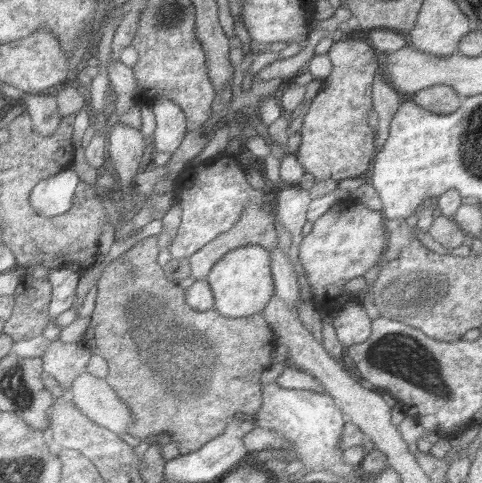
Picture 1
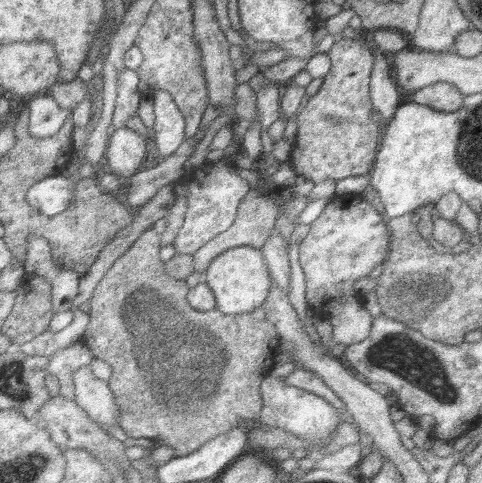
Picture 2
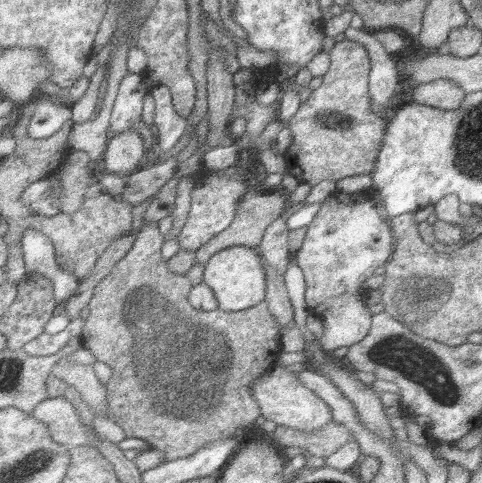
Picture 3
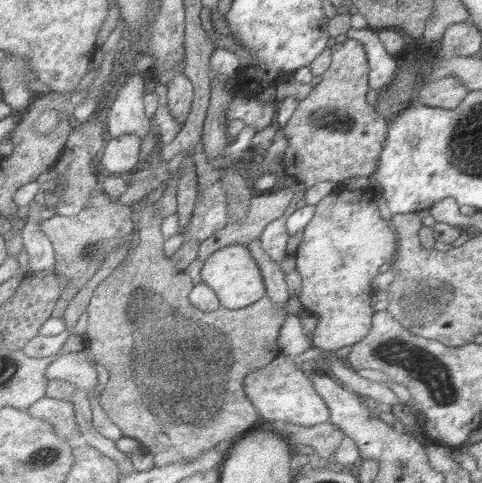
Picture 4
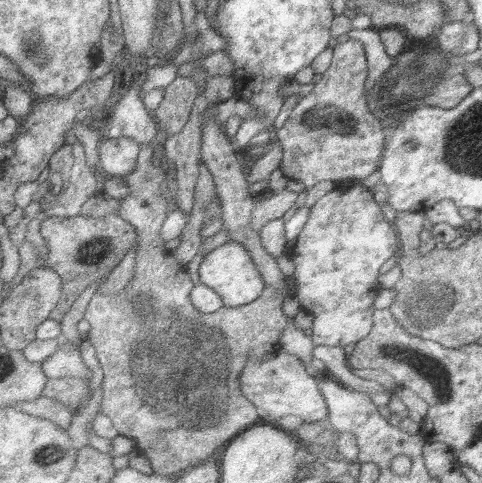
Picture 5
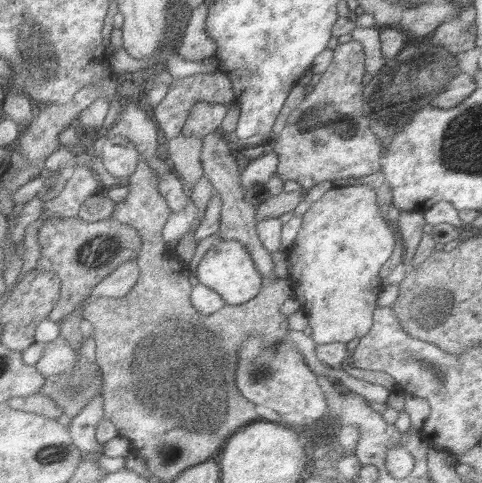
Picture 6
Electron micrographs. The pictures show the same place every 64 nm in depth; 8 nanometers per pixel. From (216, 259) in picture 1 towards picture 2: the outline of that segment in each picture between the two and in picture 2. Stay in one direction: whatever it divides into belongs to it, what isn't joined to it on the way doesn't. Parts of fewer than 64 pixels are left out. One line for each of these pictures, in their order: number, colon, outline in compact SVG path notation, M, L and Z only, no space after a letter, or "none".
2: M253 190L253 194L247 196L247 200L243 200L243 206L239 210L239 218L235 222L235 226L227 232L223 232L219 238L213 238L207 246L203 246L203 250L199 250L193 260L195 260L195 268L199 274L207 274L207 270L211 268L213 260L217 256L223 256L223 252L231 250L231 248L241 248L241 246L251 246L257 250L263 250L263 246L267 246L267 242L271 240L271 236L275 234L275 226L277 220L281 218L281 204L277 204L277 200L265 198L265 190Z

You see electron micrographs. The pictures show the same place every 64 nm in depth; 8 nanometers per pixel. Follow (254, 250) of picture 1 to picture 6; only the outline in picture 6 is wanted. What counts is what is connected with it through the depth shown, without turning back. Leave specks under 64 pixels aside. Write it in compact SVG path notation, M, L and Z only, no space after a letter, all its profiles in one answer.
M217 240L209 250L209 254L201 260L197 268L197 280L219 292L227 300L227 306L247 304L253 298L257 298L265 288L265 278L259 272L259 266L255 264L251 252L247 252L247 248L241 242L225 242L225 240Z

